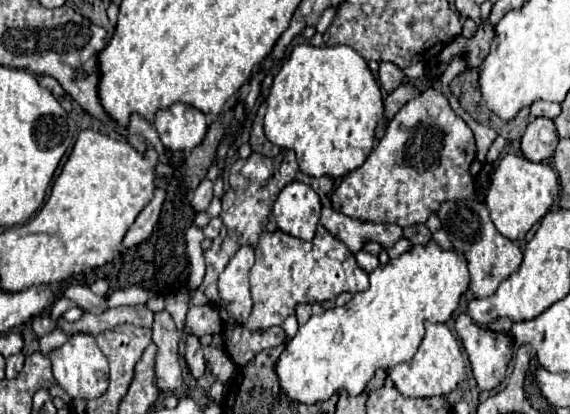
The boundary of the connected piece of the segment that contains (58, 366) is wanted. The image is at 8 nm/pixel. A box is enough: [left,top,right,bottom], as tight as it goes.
[50,334,108,398]

